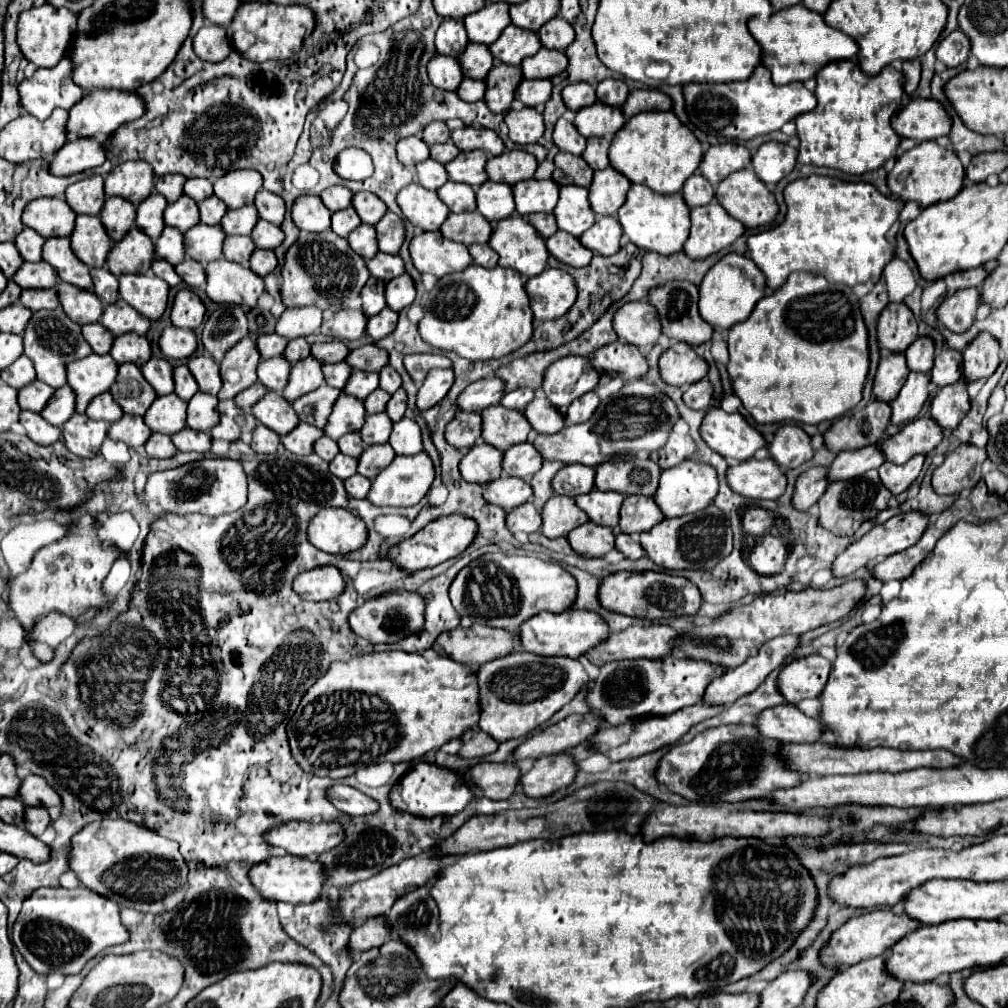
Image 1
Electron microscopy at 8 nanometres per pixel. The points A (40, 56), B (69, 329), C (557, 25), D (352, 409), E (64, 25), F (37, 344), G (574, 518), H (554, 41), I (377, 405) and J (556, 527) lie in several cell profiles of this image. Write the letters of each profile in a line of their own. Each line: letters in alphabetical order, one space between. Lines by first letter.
A E
B F
C H
D
G J
I

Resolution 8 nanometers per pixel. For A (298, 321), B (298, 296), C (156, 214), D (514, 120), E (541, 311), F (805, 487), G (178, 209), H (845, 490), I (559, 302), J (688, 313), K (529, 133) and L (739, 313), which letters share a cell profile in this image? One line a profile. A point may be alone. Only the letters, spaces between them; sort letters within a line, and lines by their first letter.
A
B
C
D K
E I
F
G
H
J
L

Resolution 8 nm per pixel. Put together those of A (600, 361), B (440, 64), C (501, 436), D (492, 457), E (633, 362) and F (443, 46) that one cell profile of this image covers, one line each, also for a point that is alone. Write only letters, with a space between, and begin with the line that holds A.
A E
B
C
D
F

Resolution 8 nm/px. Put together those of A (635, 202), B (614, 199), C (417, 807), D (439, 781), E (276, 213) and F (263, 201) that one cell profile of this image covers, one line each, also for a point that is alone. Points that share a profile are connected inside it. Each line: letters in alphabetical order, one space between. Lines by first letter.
A
B
C D
E F

